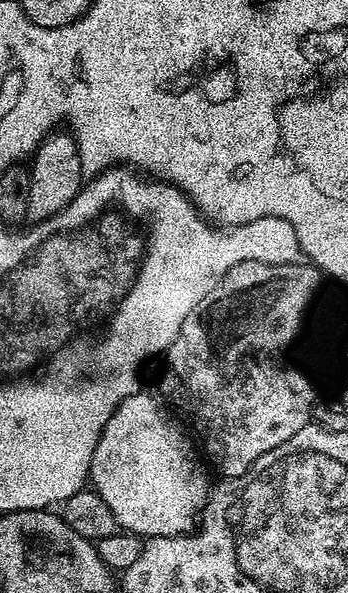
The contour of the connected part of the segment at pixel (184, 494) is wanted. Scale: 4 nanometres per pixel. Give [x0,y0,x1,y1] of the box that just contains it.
[88,393,212,539]

